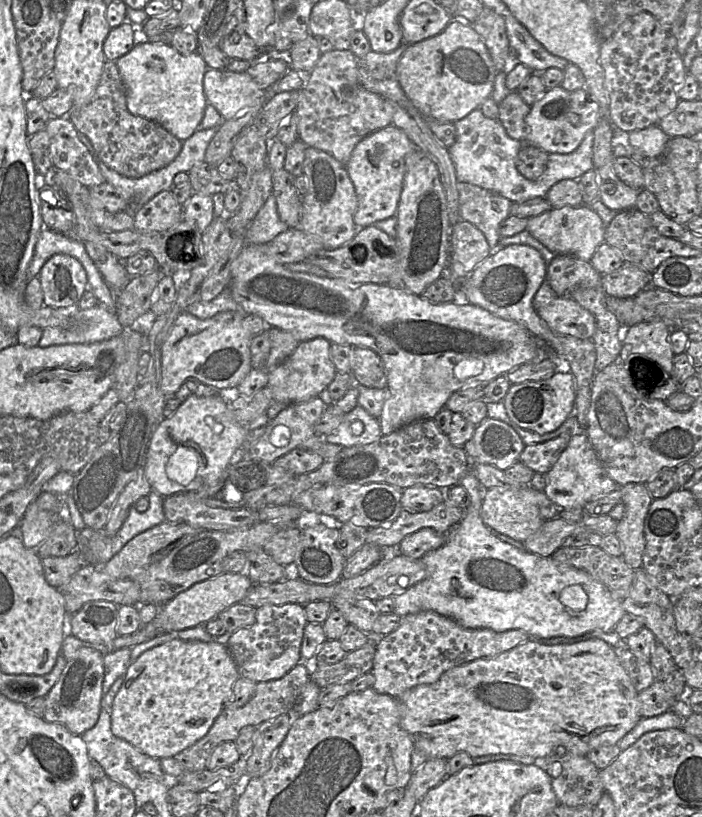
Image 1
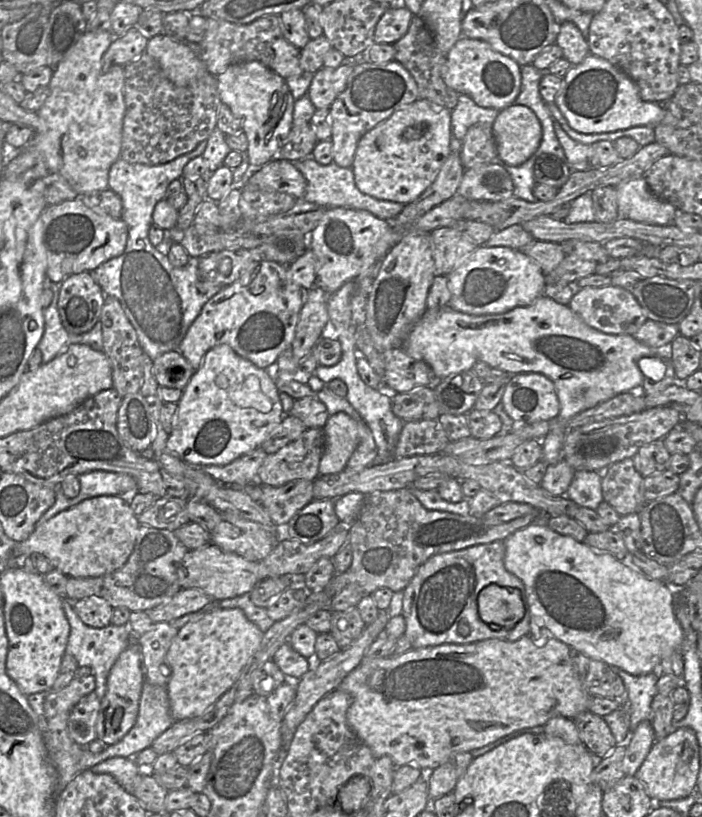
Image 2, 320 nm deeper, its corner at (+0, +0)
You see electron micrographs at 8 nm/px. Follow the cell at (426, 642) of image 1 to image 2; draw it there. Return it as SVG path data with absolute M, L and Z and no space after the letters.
M497 540L432 556L417 569L402 592L401 615L406 625L404 634L410 640L412 648L447 643L469 644L491 638L512 642L530 635L528 610L513 628L487 623L478 613L478 595L489 584L515 588L524 596L522 581L504 566L505 551L504 540Z

